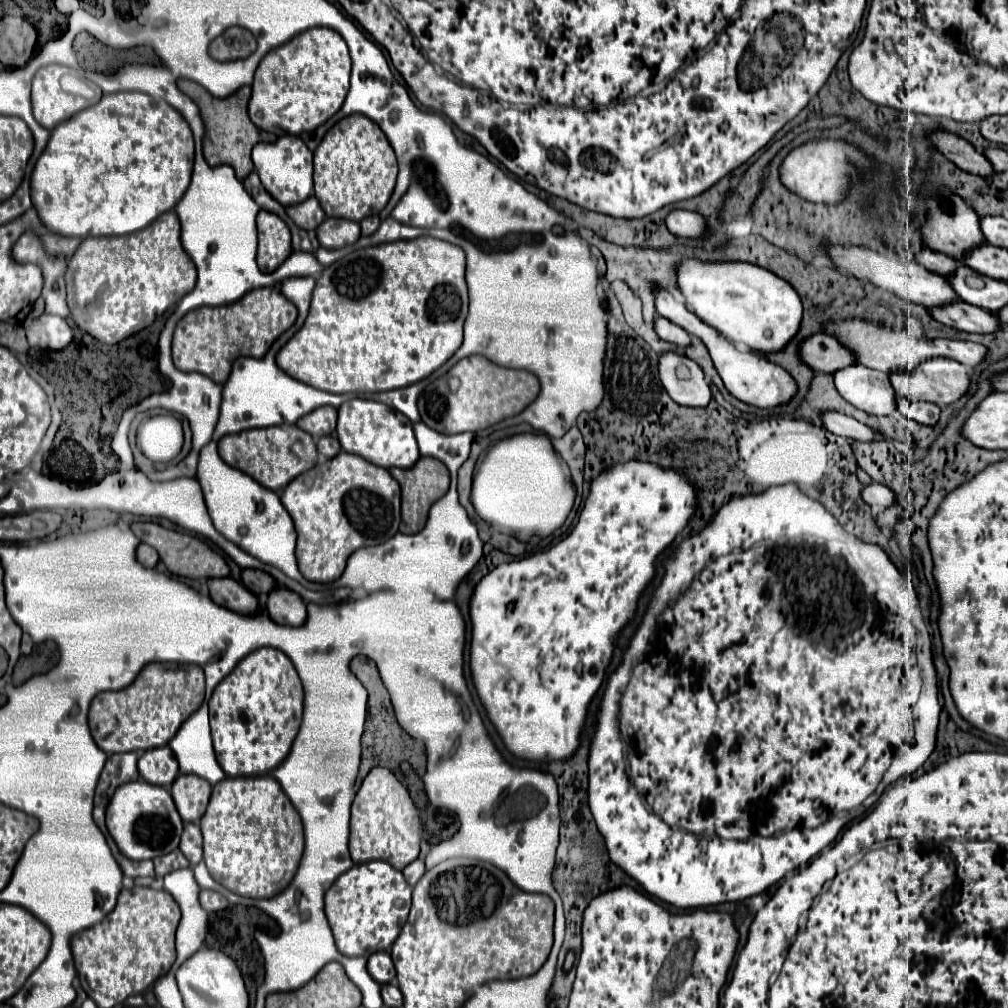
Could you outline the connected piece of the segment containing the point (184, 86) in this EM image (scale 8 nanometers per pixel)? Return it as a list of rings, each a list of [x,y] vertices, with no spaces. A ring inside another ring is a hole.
[[[177,80],[177,88],[183,94],[187,94],[199,106],[199,112],[201,112],[201,118],[203,118],[203,124],[205,124],[205,136],[203,136],[205,160],[211,166],[217,166],[217,164],[233,166],[237,178],[243,180],[245,174],[249,174],[253,170],[251,148],[253,148],[253,144],[257,144],[261,140],[257,126],[247,116],[247,102],[249,102],[249,96],[251,96],[251,88],[243,86],[227,98],[215,98],[203,86],[199,86],[191,80]]]

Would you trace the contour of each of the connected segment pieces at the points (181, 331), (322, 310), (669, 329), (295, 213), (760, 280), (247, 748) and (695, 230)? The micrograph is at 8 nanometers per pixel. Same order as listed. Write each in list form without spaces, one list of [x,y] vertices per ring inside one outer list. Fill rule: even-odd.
[[[255,288],[251,292],[247,292],[243,298],[239,298],[233,304],[225,304],[225,306],[205,306],[205,308],[197,308],[191,310],[189,314],[185,314],[175,328],[173,334],[173,364],[183,370],[183,372],[199,372],[209,376],[213,382],[223,384],[229,378],[231,372],[231,362],[239,356],[251,356],[251,358],[261,358],[269,346],[275,342],[275,338],[285,332],[297,318],[297,308],[293,306],[293,302],[289,302],[279,288]]]
[[[421,236],[415,240],[397,240],[397,242],[385,242],[369,248],[361,248],[357,252],[347,254],[345,258],[333,262],[327,266],[321,276],[317,278],[315,290],[313,290],[313,300],[309,308],[309,316],[305,320],[305,326],[293,334],[293,338],[279,350],[277,354],[277,366],[285,370],[291,378],[297,378],[299,382],[305,382],[317,390],[325,392],[383,392],[391,388],[401,388],[407,384],[415,384],[423,378],[427,378],[431,372],[435,372],[439,366],[443,366],[455,350],[463,342],[463,322],[467,316],[467,284],[465,284],[465,254],[459,246],[437,240],[431,236]]]
[[[655,316],[653,320],[653,328],[657,332],[659,338],[667,340],[667,342],[673,342],[673,344],[681,344],[681,346],[687,346],[691,342],[691,336],[677,324],[673,324],[671,320],[667,318],[661,318],[661,316]]]
[[[309,196],[305,202],[287,206],[287,214],[303,230],[315,230],[325,220],[325,212],[315,196]]]
[[[681,258],[675,266],[677,288],[685,304],[711,328],[755,352],[777,352],[795,336],[801,300],[789,282],[751,262],[705,262]]]
[[[277,648],[247,654],[209,698],[213,748],[227,776],[257,776],[287,756],[303,714],[303,686],[293,662]]]
[[[671,210],[665,218],[665,224],[675,236],[699,238],[705,232],[705,220],[689,210]]]

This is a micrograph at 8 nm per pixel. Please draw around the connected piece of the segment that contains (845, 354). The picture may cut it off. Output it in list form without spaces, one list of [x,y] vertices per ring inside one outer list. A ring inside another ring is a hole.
[[[813,334],[799,344],[799,358],[805,362],[813,372],[837,372],[845,366],[855,364],[853,354],[845,350],[835,338],[827,334]]]

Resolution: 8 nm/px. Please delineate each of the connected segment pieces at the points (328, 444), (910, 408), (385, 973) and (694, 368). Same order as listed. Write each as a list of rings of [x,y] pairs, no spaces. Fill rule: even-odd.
[[[329,434],[329,436],[321,436],[321,438],[319,438],[317,450],[319,450],[321,456],[333,458],[333,456],[341,450],[341,446],[339,446],[339,440],[337,440],[333,434]]]
[[[897,396],[897,410],[901,414],[905,414],[907,418],[911,420],[917,420],[919,424],[935,424],[937,418],[939,418],[939,408],[931,402],[915,402],[915,406],[903,398],[903,396]]]
[[[383,950],[369,956],[367,970],[373,976],[373,980],[379,984],[389,984],[395,978],[395,968],[393,968],[391,956],[389,956],[389,952],[383,952]]]
[[[677,352],[659,356],[659,380],[667,394],[681,406],[707,406],[711,390],[697,362]]]

